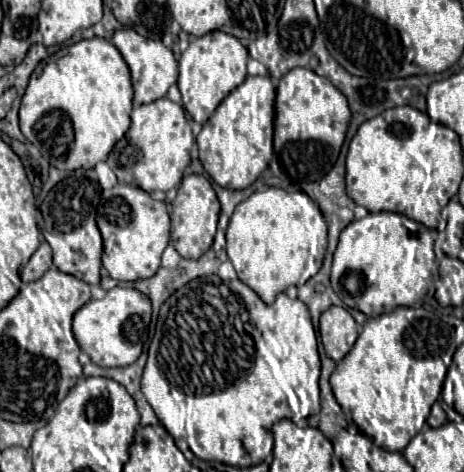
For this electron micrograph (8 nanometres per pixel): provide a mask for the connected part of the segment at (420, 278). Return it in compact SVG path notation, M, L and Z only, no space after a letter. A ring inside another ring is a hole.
M394 212L368 214L362 220L352 220L338 240L330 284L338 298L348 306L378 316L398 306L414 306L422 300L433 283L434 269L438 268L434 256L432 232Z

